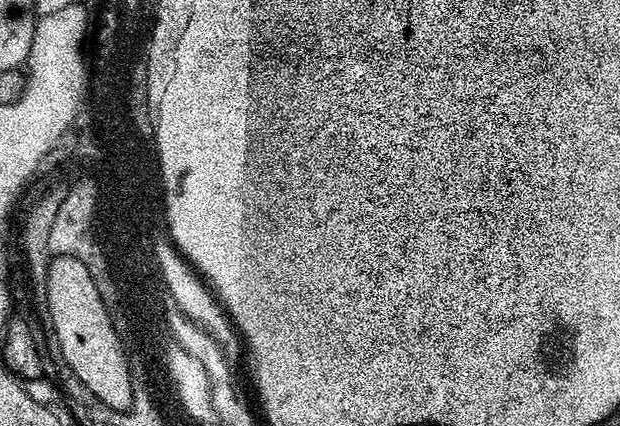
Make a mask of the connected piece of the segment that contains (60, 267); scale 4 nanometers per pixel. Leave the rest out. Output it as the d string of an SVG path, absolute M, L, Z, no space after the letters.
M58 260L58 262L54 264L54 269L51 272L50 300L51 312L54 312L55 328L58 328L59 340L62 342L63 351L66 352L67 359L65 365L71 368L80 382L85 381L87 384L90 384L90 388L94 389L94 393L98 393L98 396L102 396L107 404L113 404L113 408L122 407L123 404L126 404L126 401L132 399L132 374L129 373L129 358L126 356L126 348L116 332L116 326L111 319L106 318L109 312L105 308L102 298L98 297L97 292L95 292L94 284L90 282L90 277L86 275L86 270L82 268L80 264L75 263L74 260Z

